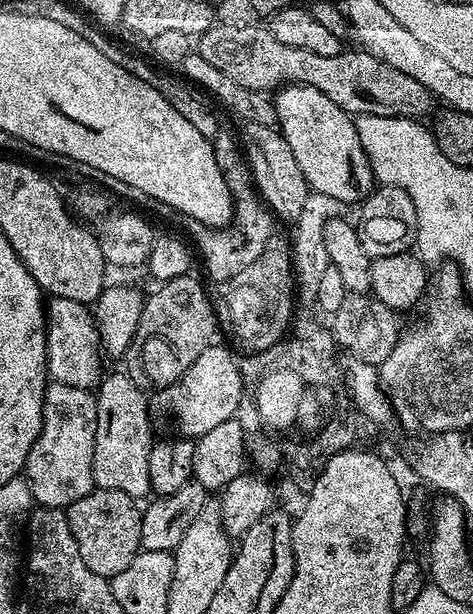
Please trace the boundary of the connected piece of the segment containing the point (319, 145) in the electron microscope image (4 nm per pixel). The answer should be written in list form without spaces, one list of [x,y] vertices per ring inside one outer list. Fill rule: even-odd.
[[[305,85],[283,86],[275,94],[274,104],[280,133],[286,143],[290,143],[290,151],[294,151],[294,160],[298,162],[302,175],[306,175],[306,183],[311,192],[330,195],[330,199],[338,199],[341,203],[360,203],[371,195],[377,179],[372,174],[370,159],[366,159],[366,151],[362,151],[362,141],[358,139],[353,114],[342,111],[342,107],[338,107],[338,103],[333,103],[331,99],[326,99],[322,91],[314,91],[314,87]]]

